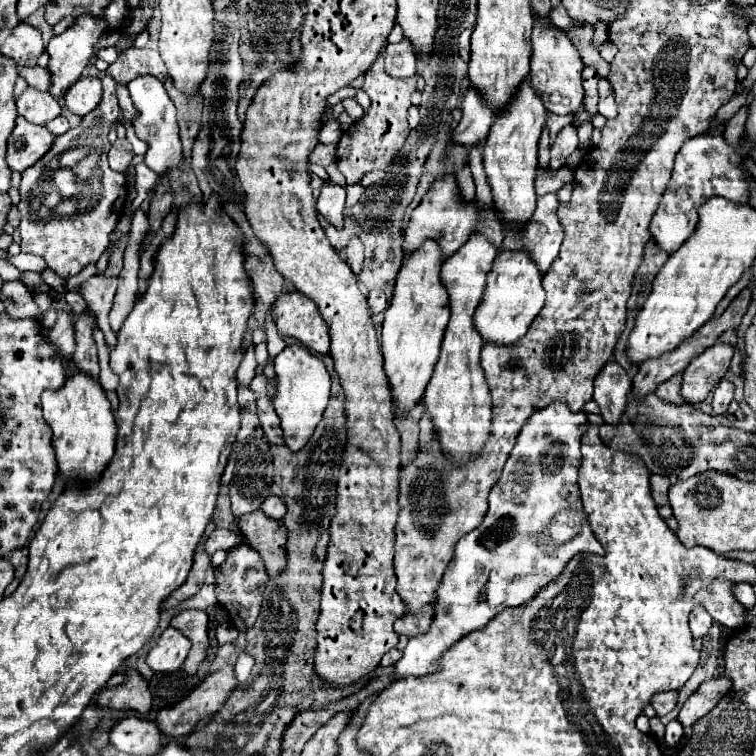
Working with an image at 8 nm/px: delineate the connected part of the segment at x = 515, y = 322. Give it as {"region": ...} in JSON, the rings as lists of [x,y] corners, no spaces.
{"region":[[[500,252],[494,260],[494,266],[488,274],[488,284],[484,298],[474,314],[474,328],[482,336],[486,344],[508,346],[520,340],[532,320],[544,306],[544,290],[542,290],[542,274],[530,262],[526,252]]]}

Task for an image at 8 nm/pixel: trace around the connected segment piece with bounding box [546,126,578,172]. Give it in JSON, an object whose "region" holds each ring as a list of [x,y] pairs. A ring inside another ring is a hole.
{"region":[[[566,126],[566,128],[558,134],[558,138],[556,138],[556,142],[554,142],[552,150],[550,150],[550,162],[548,162],[546,170],[554,172],[554,170],[562,168],[562,166],[566,164],[566,158],[568,158],[576,148],[578,148],[576,128]]]}

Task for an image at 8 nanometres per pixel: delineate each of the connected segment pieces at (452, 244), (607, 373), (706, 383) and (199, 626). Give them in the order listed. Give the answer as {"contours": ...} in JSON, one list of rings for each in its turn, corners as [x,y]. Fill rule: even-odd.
{"contours":[[[[444,176],[442,180],[434,182],[432,190],[424,196],[420,206],[412,210],[412,218],[408,222],[408,228],[404,230],[402,250],[408,256],[414,250],[418,250],[426,240],[436,240],[442,256],[448,258],[470,238],[470,234],[476,228],[476,222],[478,222],[476,220],[476,206],[472,202],[464,202],[458,196],[458,186],[456,186],[454,176]]],[[[608,362],[602,368],[602,374],[594,380],[594,402],[600,406],[604,422],[620,422],[622,410],[626,410],[626,398],[630,394],[632,380],[622,366]]],[[[714,344],[696,356],[684,370],[684,382],[680,396],[688,404],[698,404],[708,398],[716,384],[724,378],[730,368],[734,348],[730,344]]],[[[182,610],[172,618],[170,626],[180,630],[192,642],[190,654],[186,662],[182,664],[182,672],[186,676],[194,676],[198,670],[198,664],[206,658],[208,646],[210,646],[208,644],[210,642],[208,640],[208,614],[202,610]]]]}

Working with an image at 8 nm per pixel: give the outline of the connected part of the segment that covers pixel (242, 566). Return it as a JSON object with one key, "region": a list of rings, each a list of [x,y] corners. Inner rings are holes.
{"region":[[[240,544],[228,550],[228,556],[216,574],[216,598],[228,610],[230,624],[236,626],[240,632],[248,630],[256,622],[260,614],[266,582],[268,582],[268,574],[266,574],[264,562],[254,548],[250,548],[248,544]]]}

